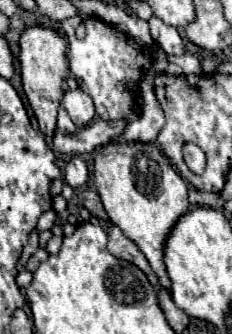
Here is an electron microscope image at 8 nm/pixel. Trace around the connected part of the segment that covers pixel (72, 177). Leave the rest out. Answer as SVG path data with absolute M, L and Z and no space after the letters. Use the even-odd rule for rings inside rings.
M72 157L64 169L64 179L70 187L80 187L88 181L88 167L80 157Z

